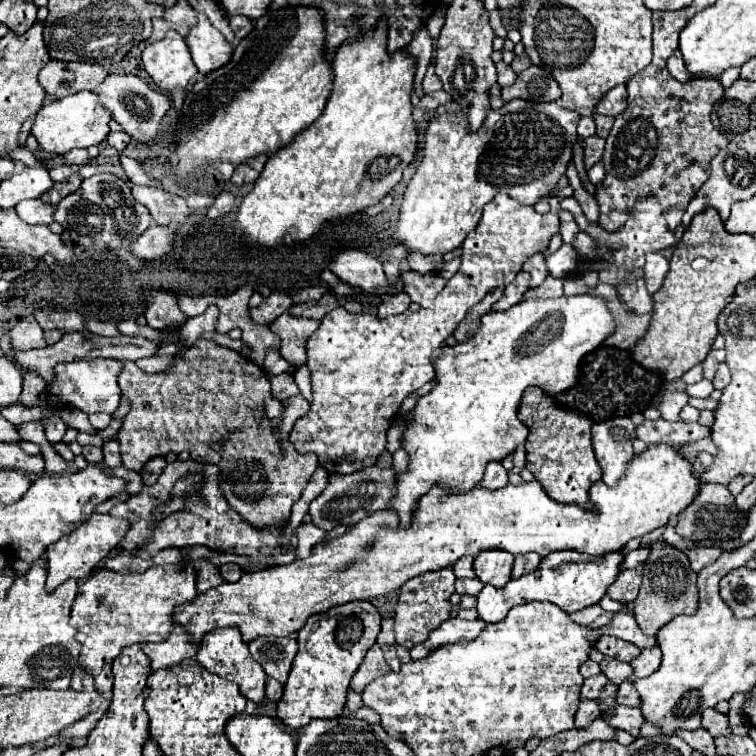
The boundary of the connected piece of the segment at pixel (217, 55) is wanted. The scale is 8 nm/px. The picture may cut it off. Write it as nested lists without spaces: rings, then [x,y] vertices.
[[[197,12],[197,24],[189,28],[185,36],[193,62],[201,74],[221,68],[231,60],[233,46],[223,38],[223,34],[209,22],[205,12]]]

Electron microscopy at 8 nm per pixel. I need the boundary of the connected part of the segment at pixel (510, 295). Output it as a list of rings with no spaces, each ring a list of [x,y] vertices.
[[[519,272],[517,276],[515,276],[515,280],[505,288],[505,292],[503,292],[503,296],[493,304],[493,312],[499,312],[499,310],[509,310],[511,306],[515,306],[517,302],[521,302],[523,300],[523,294],[527,292],[527,288],[529,288],[529,274],[527,272]]]

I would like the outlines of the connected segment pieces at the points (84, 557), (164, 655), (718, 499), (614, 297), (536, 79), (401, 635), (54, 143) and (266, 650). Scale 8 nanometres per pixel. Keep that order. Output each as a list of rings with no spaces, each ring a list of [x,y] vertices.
[[[91,514],[89,520],[85,520],[81,526],[77,526],[69,536],[63,536],[61,540],[57,540],[57,544],[49,544],[49,548],[45,550],[45,560],[47,560],[47,584],[45,588],[51,592],[55,590],[59,584],[63,584],[69,576],[79,580],[83,576],[87,576],[89,572],[93,572],[93,568],[97,568],[99,562],[103,562],[109,552],[119,544],[119,540],[125,536],[125,532],[129,530],[129,522],[115,518],[111,514]]]
[[[175,626],[167,640],[163,640],[161,644],[145,644],[143,652],[151,660],[151,670],[159,670],[179,664],[185,658],[195,658],[199,646],[199,642],[189,640],[189,632],[183,626]]]
[[[705,482],[699,488],[699,494],[695,496],[693,504],[687,506],[681,514],[679,514],[679,522],[675,526],[675,530],[689,538],[689,540],[703,540],[703,538],[729,538],[735,534],[735,530],[741,530],[747,522],[745,512],[741,512],[735,504],[735,496],[727,490],[727,486],[723,484],[715,484],[715,482]]]
[[[597,284],[593,294],[607,298],[609,310],[615,314],[615,322],[617,322],[615,334],[609,336],[605,340],[605,344],[625,348],[625,350],[633,348],[645,336],[645,332],[649,330],[651,312],[649,314],[637,314],[631,308],[627,308],[625,302],[619,298],[617,290],[611,284]]]
[[[531,66],[529,70],[523,70],[521,74],[517,74],[517,80],[511,86],[501,88],[503,102],[515,98],[529,100],[529,102],[555,102],[559,96],[561,90],[557,82],[547,70],[539,66]]]
[[[443,568],[439,572],[429,572],[427,578],[413,578],[399,590],[399,602],[395,608],[395,640],[405,648],[413,648],[417,642],[425,642],[427,634],[435,630],[441,622],[449,618],[449,596],[455,592],[453,588],[455,576],[451,568]]]
[[[77,92],[43,106],[35,116],[31,134],[37,138],[39,148],[47,154],[65,154],[73,148],[89,148],[99,144],[109,134],[109,122],[111,114],[103,108],[95,92]]]
[[[261,636],[249,642],[251,656],[263,666],[267,676],[287,682],[293,656],[297,652],[297,640],[293,636],[277,638],[277,636]]]

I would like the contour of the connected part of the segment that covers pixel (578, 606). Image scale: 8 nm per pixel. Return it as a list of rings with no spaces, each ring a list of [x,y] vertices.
[[[611,552],[605,556],[585,556],[585,560],[579,562],[563,562],[559,568],[549,568],[549,564],[543,560],[543,564],[517,580],[511,580],[503,588],[495,588],[485,584],[483,590],[477,594],[477,618],[483,622],[499,622],[507,616],[507,612],[513,606],[533,602],[533,600],[547,600],[557,604],[559,608],[565,608],[565,612],[577,612],[591,604],[597,604],[605,590],[615,582],[619,574],[619,566],[623,562],[623,556],[619,552]]]

